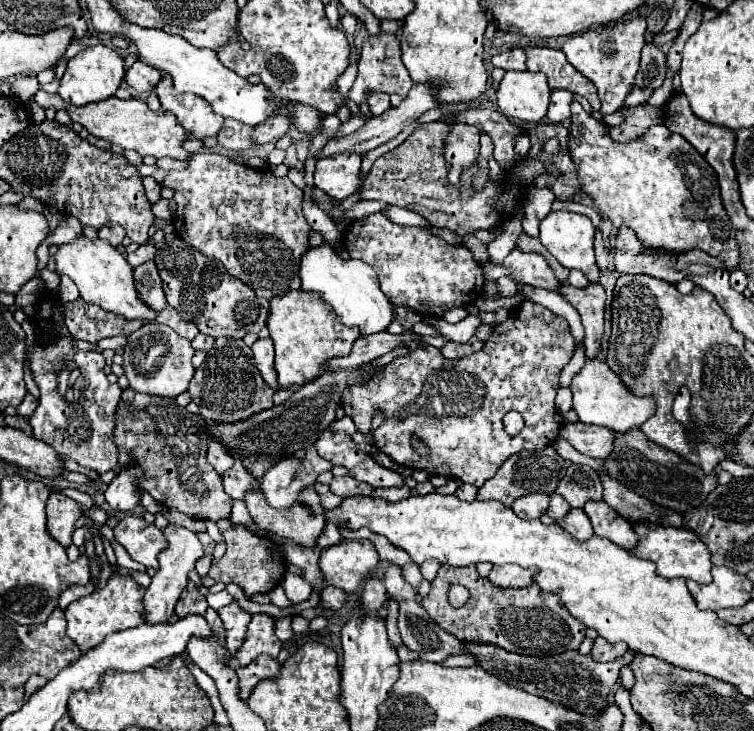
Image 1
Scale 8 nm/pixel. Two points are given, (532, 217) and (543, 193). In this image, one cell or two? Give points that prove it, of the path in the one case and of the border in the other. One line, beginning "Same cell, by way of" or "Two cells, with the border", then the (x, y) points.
Same cell, by way of (531, 210)

